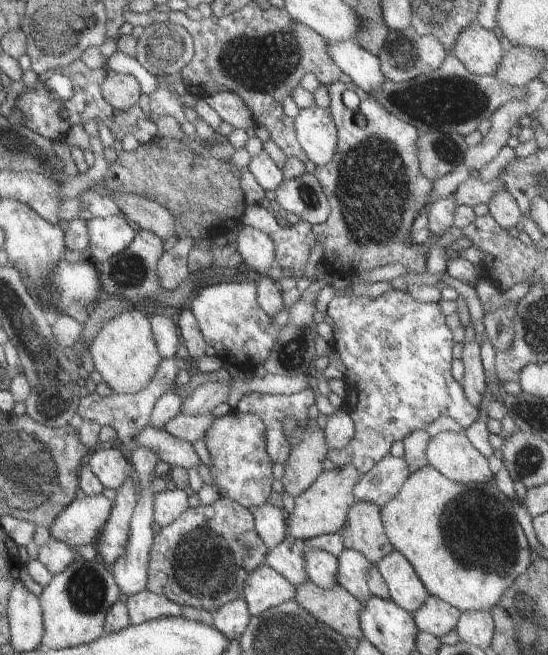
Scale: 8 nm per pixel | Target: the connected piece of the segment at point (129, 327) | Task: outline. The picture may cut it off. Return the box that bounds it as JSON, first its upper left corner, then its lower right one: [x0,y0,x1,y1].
[86,308,162,394]

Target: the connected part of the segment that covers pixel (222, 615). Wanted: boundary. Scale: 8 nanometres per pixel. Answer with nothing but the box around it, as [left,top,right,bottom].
[210,597,251,639]

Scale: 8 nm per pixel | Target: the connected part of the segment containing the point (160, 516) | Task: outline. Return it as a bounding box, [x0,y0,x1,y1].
[152,489,187,527]

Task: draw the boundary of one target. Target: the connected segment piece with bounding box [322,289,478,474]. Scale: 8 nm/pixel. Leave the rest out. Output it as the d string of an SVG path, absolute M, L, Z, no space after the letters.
M386 291L377 297L337 292L324 311L335 324L330 344L345 366L344 408L354 424L351 440L341 450L328 450L322 470L351 465L359 474L388 454L391 444L415 429L423 429L439 416L449 416L464 429L478 417L478 410L465 398L462 386L451 377L451 331L437 302L422 303L403 291Z

